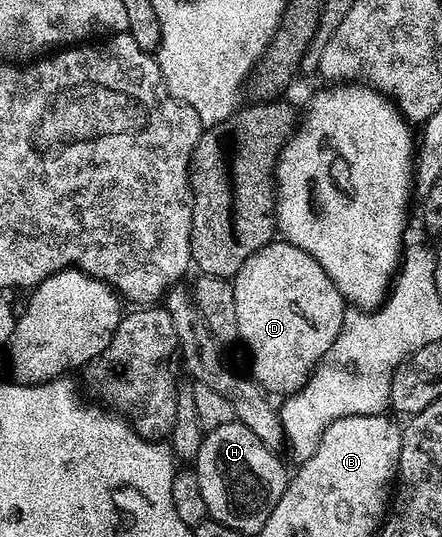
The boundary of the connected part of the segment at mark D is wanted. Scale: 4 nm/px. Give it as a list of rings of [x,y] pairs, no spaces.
[[[273,239],[265,247],[258,249],[233,278],[235,290],[233,299],[237,303],[237,327],[239,341],[247,344],[247,353],[251,356],[250,376],[268,394],[290,395],[296,393],[311,378],[311,373],[319,366],[319,361],[333,347],[341,331],[345,312],[345,302],[341,291],[325,275],[325,267],[313,259],[301,247],[291,245],[282,239]]]

